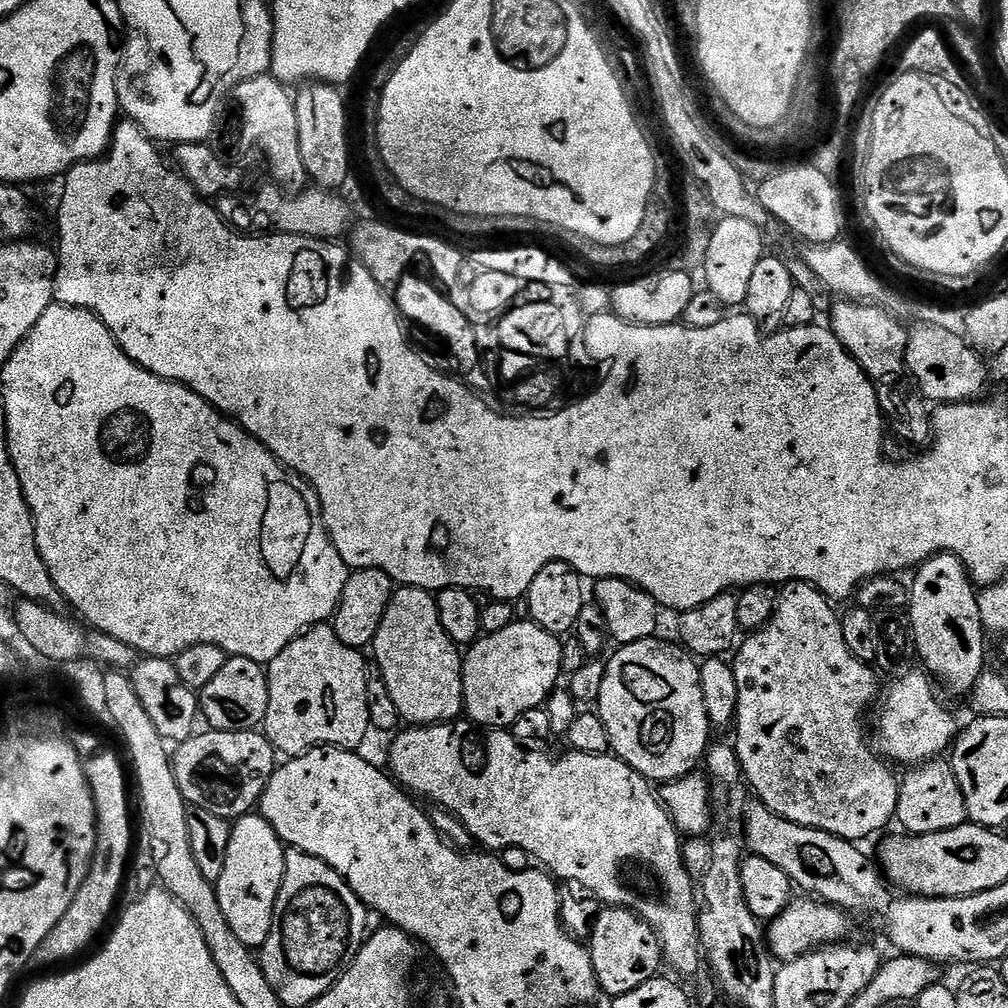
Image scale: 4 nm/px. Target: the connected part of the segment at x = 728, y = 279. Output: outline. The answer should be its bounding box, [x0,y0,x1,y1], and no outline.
[702,216,766,305]

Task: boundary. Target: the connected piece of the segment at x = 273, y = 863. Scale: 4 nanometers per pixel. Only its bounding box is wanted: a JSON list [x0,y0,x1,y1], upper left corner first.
[214,814,286,950]

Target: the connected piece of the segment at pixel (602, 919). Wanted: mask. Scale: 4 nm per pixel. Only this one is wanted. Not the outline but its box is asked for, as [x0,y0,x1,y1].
[590,906,662,998]

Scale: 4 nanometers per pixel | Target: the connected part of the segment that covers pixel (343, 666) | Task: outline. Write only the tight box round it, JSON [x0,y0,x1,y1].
[262,622,370,758]

